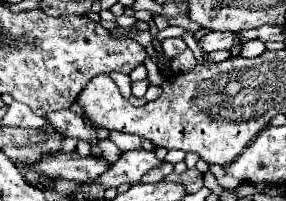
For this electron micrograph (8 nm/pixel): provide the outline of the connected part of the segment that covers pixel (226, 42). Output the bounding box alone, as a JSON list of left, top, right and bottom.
[200,31,242,53]

